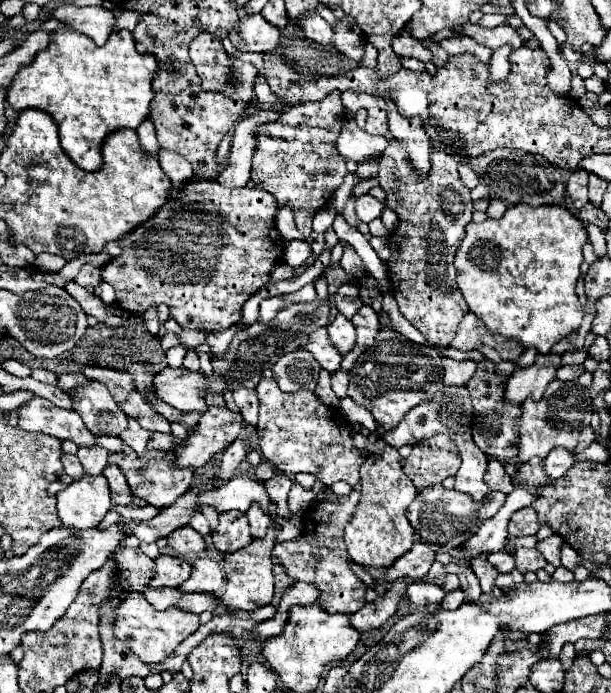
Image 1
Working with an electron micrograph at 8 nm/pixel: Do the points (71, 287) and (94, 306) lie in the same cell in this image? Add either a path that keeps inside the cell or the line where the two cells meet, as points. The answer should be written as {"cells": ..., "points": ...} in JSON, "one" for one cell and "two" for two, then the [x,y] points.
{"cells":"one","points":[[82,300]]}

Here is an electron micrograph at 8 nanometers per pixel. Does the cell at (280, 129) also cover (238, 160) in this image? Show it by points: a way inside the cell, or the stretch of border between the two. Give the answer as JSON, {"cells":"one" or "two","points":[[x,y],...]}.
{"cells":"two","points":[[250,179],[252,157],[253,152],[256,148],[255,136],[258,132],[258,127],[260,127],[261,124],[278,120],[281,117],[281,113]]}

